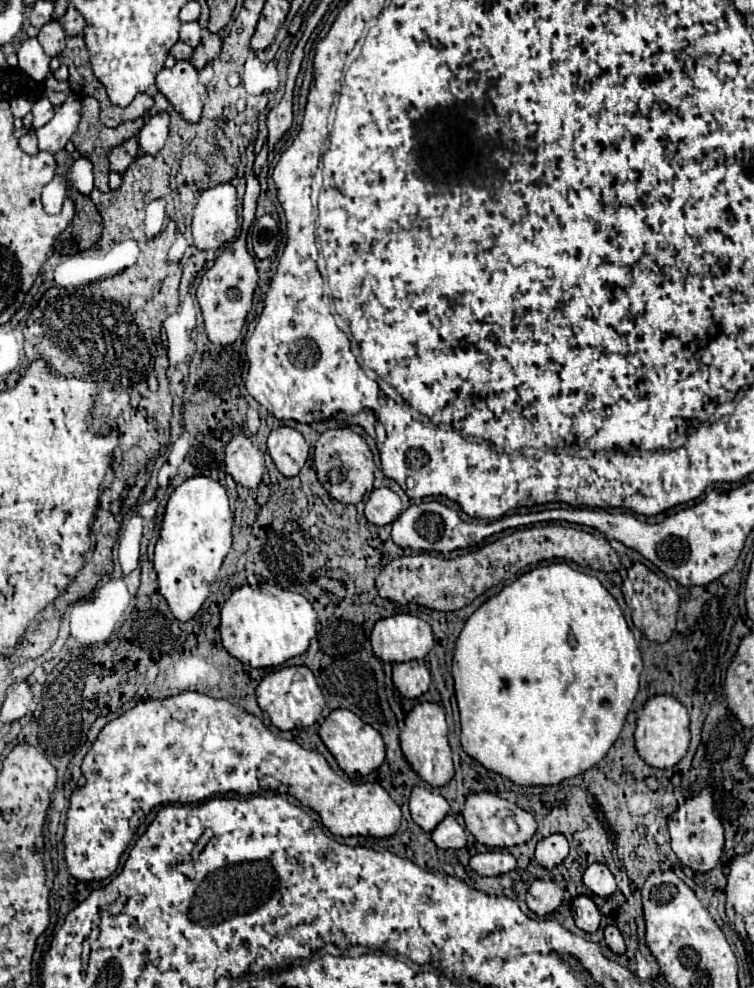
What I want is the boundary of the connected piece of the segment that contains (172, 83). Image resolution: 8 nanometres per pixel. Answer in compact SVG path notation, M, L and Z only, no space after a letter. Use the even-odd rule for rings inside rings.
M176 61L176 65L172 69L162 69L156 75L156 87L186 121L196 123L200 119L202 105L204 105L204 99L206 99L206 87L200 83L198 71L194 69L194 65L190 61Z

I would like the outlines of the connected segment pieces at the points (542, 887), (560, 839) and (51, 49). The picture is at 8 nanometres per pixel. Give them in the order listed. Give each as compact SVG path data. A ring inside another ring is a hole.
M536 879L528 887L526 901L528 901L528 909L532 913L536 913L536 915L550 915L550 913L554 913L560 907L560 903L562 903L562 891L552 881Z
M554 833L536 845L536 861L544 869L558 867L568 857L568 841L564 835Z
M50 21L40 29L38 41L48 57L56 57L66 47L66 33L58 21Z

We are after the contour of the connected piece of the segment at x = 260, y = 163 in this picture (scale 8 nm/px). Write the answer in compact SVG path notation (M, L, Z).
M260 152L256 155L253 168L248 177L248 187L246 187L246 195L244 195L244 201L242 201L242 231L240 231L240 237L226 245L222 255L216 259L216 263L204 273L200 285L198 285L198 303L200 303L200 309L202 309L202 315L204 315L204 325L206 325L206 333L208 333L208 339L216 345L232 345L242 327L244 327L244 321L246 321L246 315L252 307L252 295L254 295L255 289L258 285L258 271L256 263L254 263L254 257L250 255L248 251L248 245L246 245L246 237L248 237L248 229L254 221L254 213L256 213L256 199L258 199L258 193L260 193L260 185L258 181L258 175L261 172L264 165L267 165L268 158L264 158L264 152Z

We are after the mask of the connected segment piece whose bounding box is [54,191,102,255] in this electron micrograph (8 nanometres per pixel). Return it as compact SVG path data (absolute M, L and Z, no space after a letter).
M78 191L68 193L76 205L76 217L58 237L54 249L62 255L76 255L90 249L102 235L102 217L88 195Z

